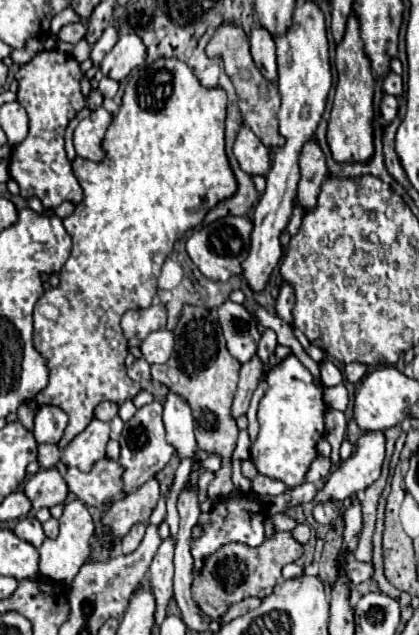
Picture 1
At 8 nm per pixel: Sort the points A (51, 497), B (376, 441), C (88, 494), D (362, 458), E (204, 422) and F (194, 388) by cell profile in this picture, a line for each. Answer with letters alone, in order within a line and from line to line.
A
B D
C
E F

